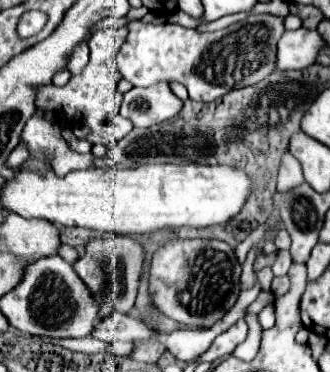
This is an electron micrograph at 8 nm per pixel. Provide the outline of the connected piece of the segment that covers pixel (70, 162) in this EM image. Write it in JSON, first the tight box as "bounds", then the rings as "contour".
{"bounds":[21,114,95,176],"contour":[[[37,114],[31,116],[31,120],[25,124],[25,130],[21,134],[21,142],[29,146],[31,156],[51,156],[51,166],[57,176],[67,176],[75,170],[95,168],[95,156],[79,154],[69,148],[65,138],[59,132],[57,122],[47,122],[39,118]]]}

